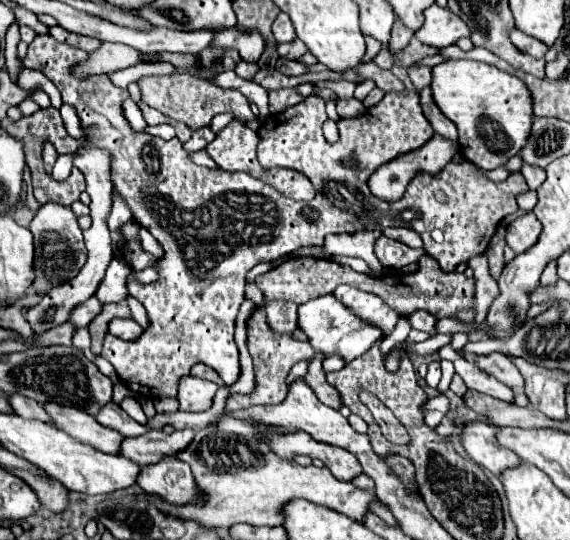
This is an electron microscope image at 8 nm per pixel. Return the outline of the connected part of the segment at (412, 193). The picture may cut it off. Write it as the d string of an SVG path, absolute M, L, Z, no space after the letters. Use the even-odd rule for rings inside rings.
M38 35L30 43L22 63L26 69L42 71L58 87L62 101L78 109L82 127L88 133L88 141L84 143L110 151L114 187L120 191L120 195L132 209L134 219L144 229L148 229L164 247L164 257L156 261L156 269L160 273L160 279L156 283L140 284L132 273L127 278L128 292L146 307L150 317L150 327L142 333L138 341L122 341L122 339L116 339L114 335L108 335L104 339L104 349L102 349L102 357L112 363L112 367L116 369L124 385L136 395L146 399L162 397L162 395L176 397L180 379L186 377L192 365L196 363L214 367L218 375L224 379L224 383L232 385L238 381L240 363L238 363L238 347L234 343L234 319L236 319L238 307L244 301L246 273L254 265L262 261L284 259L300 247L324 245L324 237L330 233L358 233L358 231L374 231L374 229L384 231L388 227L408 227L422 237L424 251L438 261L442 271L454 271L460 263L466 263L470 257L486 251L492 235L496 233L498 223L506 215L518 211L516 195L528 191L528 185L520 173L512 173L506 181L494 183L486 179L472 163L450 161L436 175L416 173L410 179L404 197L394 203L374 197L368 189L368 177L380 165L404 153L420 149L434 135L432 125L422 115L418 91L404 89L398 93L396 91L386 93L386 97L376 107L368 109L364 115L356 119L338 119L340 141L334 145L328 143L322 135L322 123L326 121L326 101L322 97L306 97L302 103L282 113L270 115L260 125L258 129L260 164L264 168L290 167L302 173L308 171L308 177L314 181L316 197L312 201L294 201L256 177L196 165L190 159L190 155L182 149L182 143L176 137L170 141L164 141L160 137L134 133L128 121L124 119L122 107L120 107L120 103L128 97L126 89L114 87L108 75L76 79L70 73L70 67L84 59L86 59L86 53L82 49L58 43L50 35ZM256 207L272 207L272 215L252 213Z

